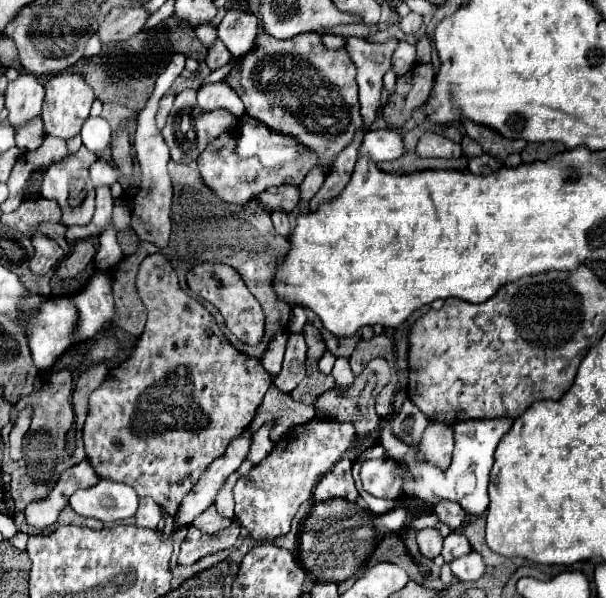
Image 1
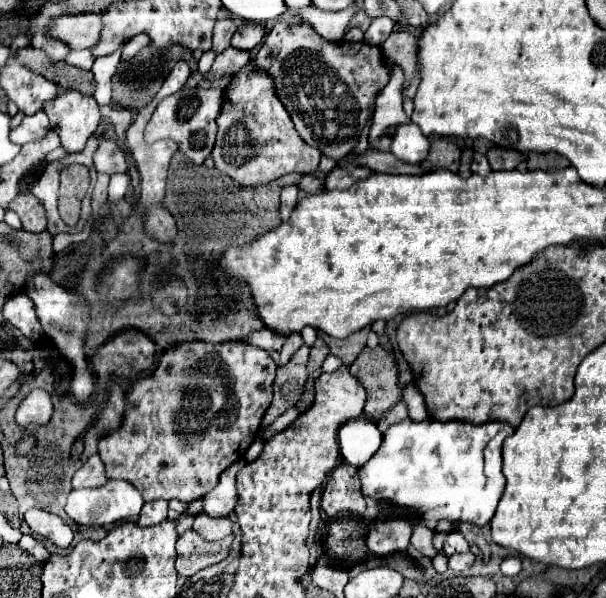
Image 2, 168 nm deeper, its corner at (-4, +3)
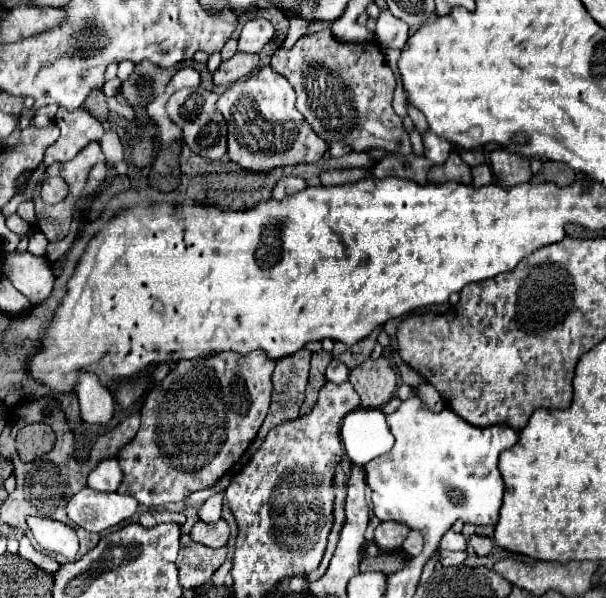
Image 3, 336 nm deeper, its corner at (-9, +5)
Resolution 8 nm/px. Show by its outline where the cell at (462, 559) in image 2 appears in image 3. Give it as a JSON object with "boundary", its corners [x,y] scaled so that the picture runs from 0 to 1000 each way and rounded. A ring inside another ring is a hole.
{"boundary":[[[728,920],[728,943],[731,943],[731,946],[754,946],[754,943],[764,943],[767,933],[771,933],[771,923]]]}

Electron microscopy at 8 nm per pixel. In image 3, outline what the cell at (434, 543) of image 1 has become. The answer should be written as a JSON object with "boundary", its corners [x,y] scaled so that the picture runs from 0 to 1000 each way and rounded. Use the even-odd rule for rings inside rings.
{"boundary":[[[678,886],[675,896],[668,900],[668,910],[665,910],[665,920],[675,926],[675,930],[691,930],[698,923],[698,896],[695,890],[688,886]]]}

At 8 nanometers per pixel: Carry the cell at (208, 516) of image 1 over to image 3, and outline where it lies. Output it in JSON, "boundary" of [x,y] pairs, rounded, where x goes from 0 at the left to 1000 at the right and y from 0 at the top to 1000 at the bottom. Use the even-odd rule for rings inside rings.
{"boundary":[[[328,870],[315,886],[315,900],[348,916],[371,913],[378,903],[378,876],[371,870],[361,870],[355,876],[335,876]]]}

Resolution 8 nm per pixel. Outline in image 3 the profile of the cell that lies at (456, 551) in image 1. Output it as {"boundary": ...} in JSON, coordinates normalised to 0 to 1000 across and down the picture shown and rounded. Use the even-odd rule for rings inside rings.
{"boundary":[[[741,886],[728,900],[728,916],[731,920],[767,920],[771,916],[771,903],[767,903],[764,893]]]}

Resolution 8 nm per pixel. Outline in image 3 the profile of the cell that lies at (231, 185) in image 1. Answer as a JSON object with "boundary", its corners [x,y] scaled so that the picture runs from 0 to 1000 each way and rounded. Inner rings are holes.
{"boundary":[[[447,110],[427,114],[417,127],[404,134],[384,137],[358,167],[358,184],[371,194],[378,221],[375,221],[375,258],[378,268],[398,274],[404,284],[414,288],[444,288],[464,278],[487,278],[487,274],[517,274],[526,271],[540,251],[540,241],[510,214],[503,197],[487,181],[487,151],[474,137],[470,127],[457,124]]]}

